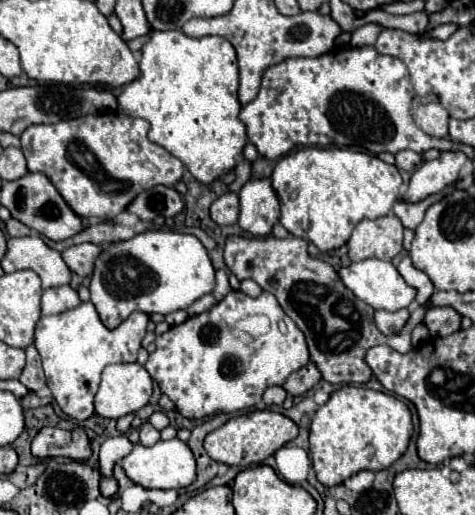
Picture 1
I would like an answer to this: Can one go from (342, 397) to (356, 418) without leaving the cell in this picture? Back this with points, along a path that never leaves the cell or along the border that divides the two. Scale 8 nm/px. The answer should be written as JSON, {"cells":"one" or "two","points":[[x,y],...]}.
{"cells":"one","points":[[356,406]]}

